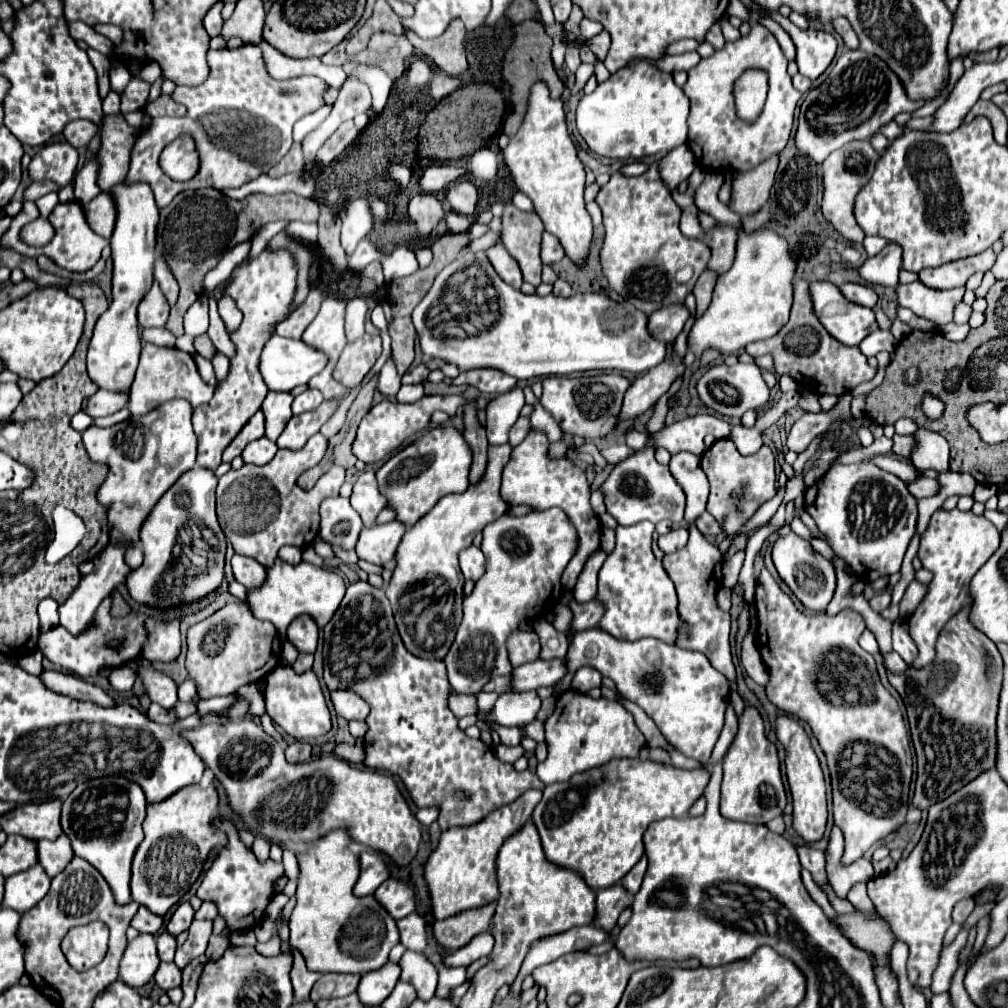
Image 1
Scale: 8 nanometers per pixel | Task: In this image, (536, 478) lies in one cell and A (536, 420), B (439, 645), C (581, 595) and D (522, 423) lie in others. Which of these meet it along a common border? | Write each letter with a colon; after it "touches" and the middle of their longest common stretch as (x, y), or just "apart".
A: touches (543, 433)
B: touches (501, 480)
C: touches (582, 568)
D: touches (523, 439)

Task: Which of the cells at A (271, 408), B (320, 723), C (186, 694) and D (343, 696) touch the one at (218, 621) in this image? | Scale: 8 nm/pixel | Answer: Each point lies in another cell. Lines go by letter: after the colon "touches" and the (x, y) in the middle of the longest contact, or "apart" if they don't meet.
A: apart
B: touches (272, 669)
C: touches (196, 687)
D: apart

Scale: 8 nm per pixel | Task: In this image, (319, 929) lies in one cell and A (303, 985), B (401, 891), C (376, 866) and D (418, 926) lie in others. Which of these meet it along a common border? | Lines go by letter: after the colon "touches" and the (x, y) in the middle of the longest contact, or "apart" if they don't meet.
A: touches (305, 961)
B: touches (383, 908)
C: touches (356, 882)
D: touches (397, 931)

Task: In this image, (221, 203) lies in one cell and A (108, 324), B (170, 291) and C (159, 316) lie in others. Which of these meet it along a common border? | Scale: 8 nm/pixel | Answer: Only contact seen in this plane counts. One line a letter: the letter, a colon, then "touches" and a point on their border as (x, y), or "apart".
A: touches (157, 224)
B: touches (175, 280)
C: touches (168, 316)

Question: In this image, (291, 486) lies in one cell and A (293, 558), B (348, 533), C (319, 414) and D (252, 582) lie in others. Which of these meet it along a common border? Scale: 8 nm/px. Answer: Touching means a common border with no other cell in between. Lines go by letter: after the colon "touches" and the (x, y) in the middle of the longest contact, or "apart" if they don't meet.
A: touches (287, 545)
B: touches (319, 513)
C: touches (302, 446)
D: touches (251, 558)

